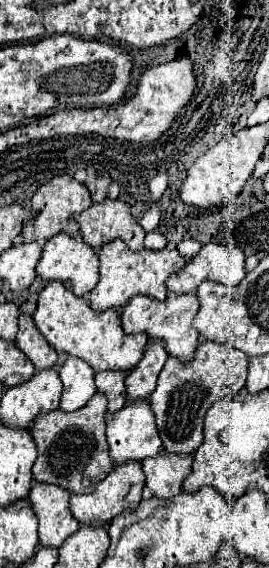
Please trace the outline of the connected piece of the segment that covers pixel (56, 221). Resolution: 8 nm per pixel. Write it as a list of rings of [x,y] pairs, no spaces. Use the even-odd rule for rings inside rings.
[[[63,174],[63,176],[53,176],[47,184],[43,184],[37,192],[35,192],[35,196],[33,196],[33,200],[31,200],[31,210],[35,212],[33,214],[33,218],[29,218],[29,220],[25,220],[25,224],[23,224],[23,232],[21,232],[21,236],[23,236],[23,242],[27,244],[27,242],[37,242],[37,244],[43,244],[43,242],[47,242],[49,238],[53,238],[55,234],[69,234],[69,236],[77,236],[79,234],[79,228],[77,228],[77,224],[73,222],[73,214],[75,212],[83,212],[83,210],[87,210],[89,206],[91,206],[93,202],[91,202],[91,196],[89,196],[89,190],[85,188],[85,184],[79,184],[79,182],[75,182],[71,176],[67,176],[67,174]]]

